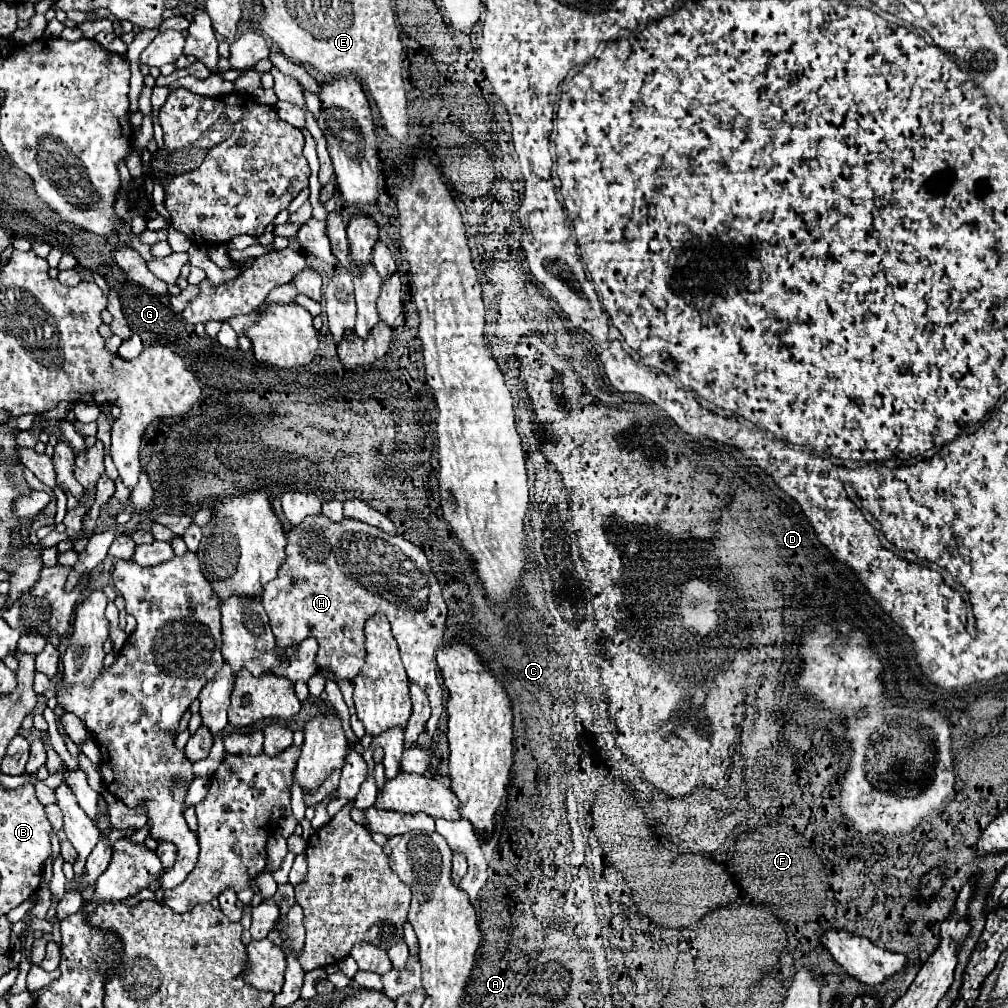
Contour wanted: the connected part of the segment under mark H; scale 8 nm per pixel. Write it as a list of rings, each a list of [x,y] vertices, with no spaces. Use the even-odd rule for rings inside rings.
[[[309,516],[297,528],[287,532],[287,560],[283,562],[275,580],[265,584],[263,606],[269,614],[269,624],[277,638],[277,654],[292,644],[299,644],[304,639],[313,637],[319,644],[317,666],[329,670],[335,678],[353,680],[361,674],[365,666],[365,636],[363,624],[377,612],[385,612],[391,622],[391,630],[399,648],[403,652],[403,666],[407,670],[409,682],[419,684],[431,702],[431,718],[427,722],[429,738],[435,736],[439,716],[443,712],[443,684],[441,670],[435,662],[435,654],[445,646],[447,636],[447,604],[441,594],[439,580],[431,572],[427,556],[421,548],[413,546],[407,538],[399,534],[387,534],[369,524],[355,520],[331,522],[325,516]]]

